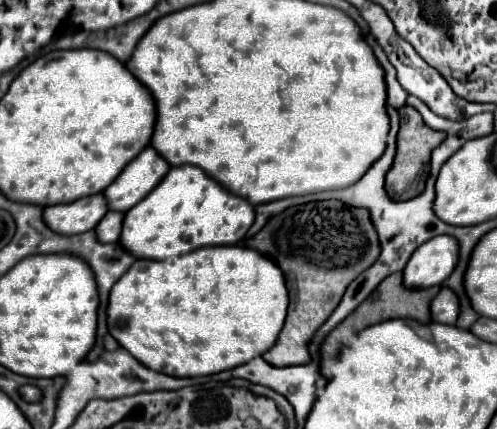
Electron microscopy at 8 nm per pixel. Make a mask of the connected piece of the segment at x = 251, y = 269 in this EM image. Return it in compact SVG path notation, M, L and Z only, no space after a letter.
M207 246L175 260L135 260L111 288L107 328L119 346L143 366L175 378L195 378L231 370L267 352L283 328L285 314L287 288L279 266L243 246Z

